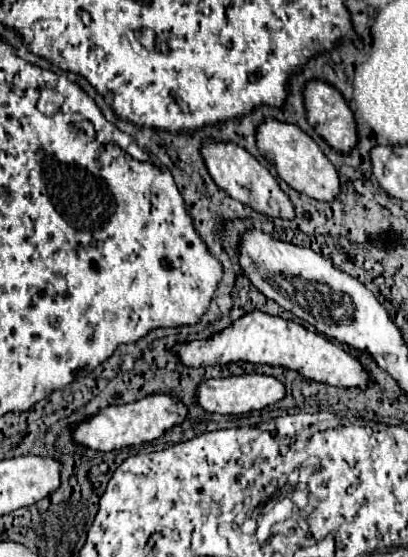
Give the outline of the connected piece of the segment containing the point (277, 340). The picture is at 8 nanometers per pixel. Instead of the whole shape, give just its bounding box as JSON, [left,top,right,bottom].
[175,311,367,387]

